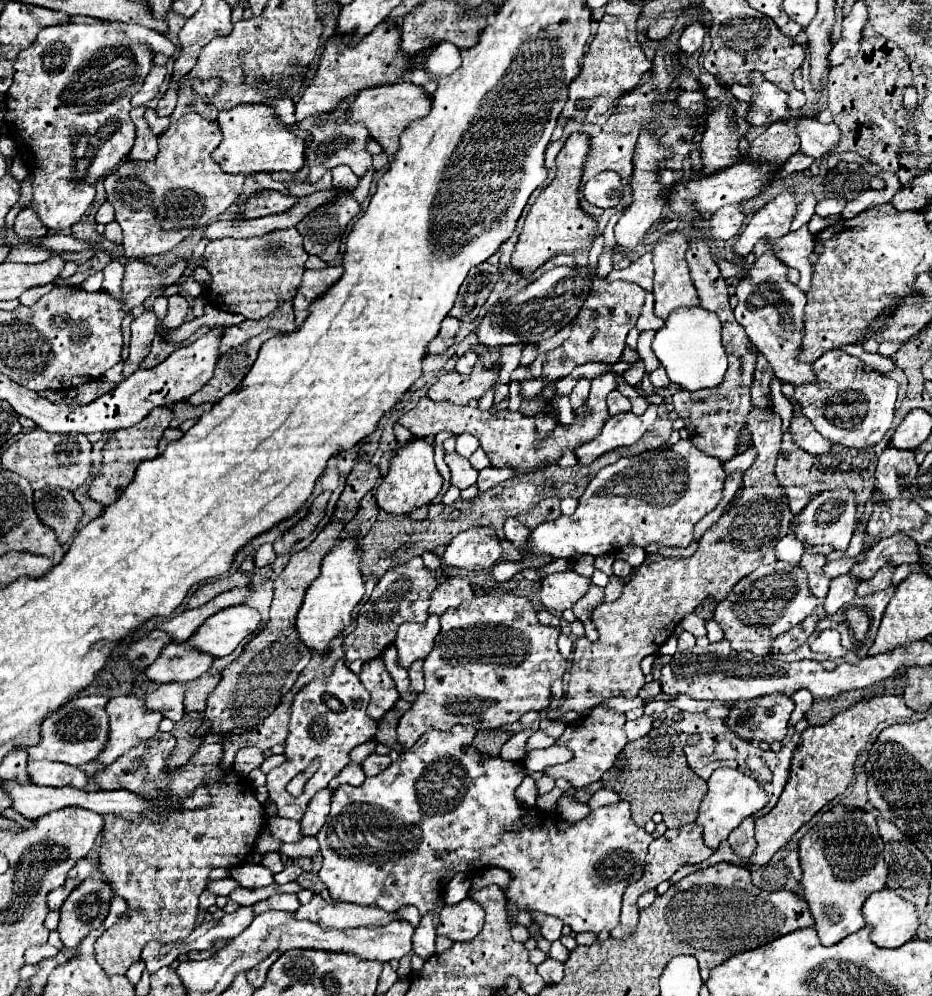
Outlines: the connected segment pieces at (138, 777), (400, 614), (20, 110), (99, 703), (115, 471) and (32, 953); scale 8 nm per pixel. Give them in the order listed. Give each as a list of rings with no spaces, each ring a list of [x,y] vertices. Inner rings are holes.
[[[159,731],[149,741],[141,741],[141,745],[117,757],[113,765],[95,773],[95,783],[105,791],[127,789],[149,801],[163,801],[157,811],[165,817],[159,821],[147,817],[127,821],[117,815],[105,815],[97,871],[103,881],[109,881],[113,895],[127,901],[123,919],[107,929],[95,943],[97,961],[107,975],[127,973],[127,969],[139,961],[149,941],[165,945],[185,939],[193,931],[199,895],[205,889],[209,871],[215,867],[231,869],[245,863],[267,819],[264,806],[255,799],[251,781],[219,767],[223,759],[221,743],[201,745],[185,765],[169,773],[167,757],[175,743],[171,733]],[[197,785],[209,785],[211,805],[193,811],[181,809],[181,801],[189,797]]]
[[[413,557],[409,563],[391,567],[375,585],[373,595],[367,601],[367,607],[363,607],[361,615],[357,615],[357,629],[345,637],[343,649],[345,649],[345,661],[351,663],[355,659],[375,659],[383,655],[383,651],[393,643],[397,627],[405,621],[417,621],[423,623],[429,617],[429,603],[431,595],[437,589],[439,583],[447,579],[447,573],[437,575],[431,569],[427,569],[421,561],[421,557]]]
[[[53,25],[41,29],[35,43],[23,49],[15,63],[13,85],[5,95],[5,123],[17,143],[19,155],[33,173],[33,201],[29,207],[39,213],[45,227],[53,231],[75,225],[95,197],[95,183],[105,171],[111,171],[133,147],[135,125],[129,117],[131,97],[137,93],[153,65],[149,45],[129,39],[123,31],[111,25]],[[93,153],[93,163],[85,179],[75,179],[75,161]]]
[[[87,695],[87,697],[75,697],[69,703],[65,703],[59,711],[55,711],[41,727],[41,743],[35,747],[29,747],[29,759],[49,759],[49,761],[61,761],[67,765],[81,767],[83,763],[89,763],[97,759],[97,753],[105,747],[105,741],[109,737],[109,715],[105,711],[105,705],[109,703],[107,695]]]
[[[157,407],[157,409],[153,409],[153,413],[149,413],[149,417],[145,417],[145,421],[139,421],[137,425],[133,425],[129,429],[115,431],[103,447],[101,467],[95,471],[93,483],[87,491],[87,495],[103,507],[113,505],[113,501],[117,501],[121,497],[123,489],[127,489],[127,485],[133,481],[137,465],[145,459],[151,459],[151,457],[159,455],[157,453],[157,443],[163,437],[163,431],[169,427],[171,419],[173,419],[173,411],[169,407]]]
[[[41,945],[41,947],[31,947],[29,951],[27,951],[27,963],[39,963],[39,961],[43,961],[43,959],[49,959],[49,957],[55,957],[59,953],[59,949],[55,949],[53,945]]]

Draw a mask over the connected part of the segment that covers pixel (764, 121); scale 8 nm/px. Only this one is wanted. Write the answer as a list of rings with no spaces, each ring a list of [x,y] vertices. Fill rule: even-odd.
[[[753,73],[751,77],[751,89],[755,91],[755,95],[747,121],[751,125],[771,125],[777,121],[785,121],[789,117],[787,93],[781,91],[777,85],[765,81],[761,73]]]

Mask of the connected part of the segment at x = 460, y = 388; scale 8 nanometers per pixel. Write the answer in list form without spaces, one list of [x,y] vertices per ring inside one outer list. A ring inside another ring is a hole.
[[[479,363],[473,367],[469,379],[463,379],[457,371],[443,373],[439,381],[429,389],[429,399],[449,401],[457,405],[467,405],[471,399],[479,399],[489,387],[495,387],[499,381],[499,371],[483,369]]]

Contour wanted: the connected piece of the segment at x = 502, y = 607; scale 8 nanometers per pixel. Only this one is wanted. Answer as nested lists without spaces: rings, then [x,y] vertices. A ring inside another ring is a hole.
[[[485,593],[485,595],[475,595],[471,601],[463,603],[459,609],[449,609],[441,615],[441,631],[435,639],[435,647],[429,653],[429,657],[425,659],[425,691],[419,693],[417,701],[411,705],[411,709],[401,717],[399,727],[397,727],[397,735],[399,735],[399,743],[403,749],[409,749],[415,745],[415,741],[427,733],[429,729],[441,729],[441,731],[449,731],[453,725],[473,725],[475,729],[499,729],[503,725],[511,725],[515,721],[521,719],[521,715],[525,715],[527,711],[541,711],[549,705],[549,689],[551,683],[557,677],[563,677],[567,661],[561,657],[559,649],[557,649],[557,637],[559,637],[559,629],[555,627],[545,627],[539,623],[537,619],[537,611],[533,609],[533,603],[529,597],[521,597],[521,595],[513,595],[513,593]]]

